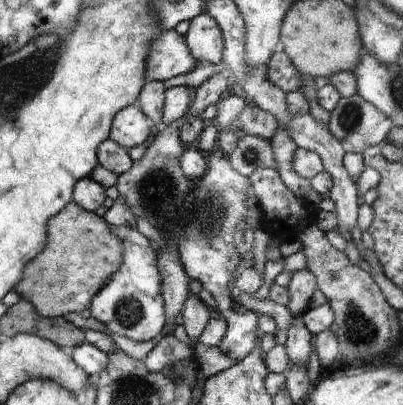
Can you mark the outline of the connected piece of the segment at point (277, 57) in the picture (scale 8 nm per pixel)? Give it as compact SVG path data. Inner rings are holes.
M281 48L268 60L266 68L268 78L285 93L303 89L303 75Z

